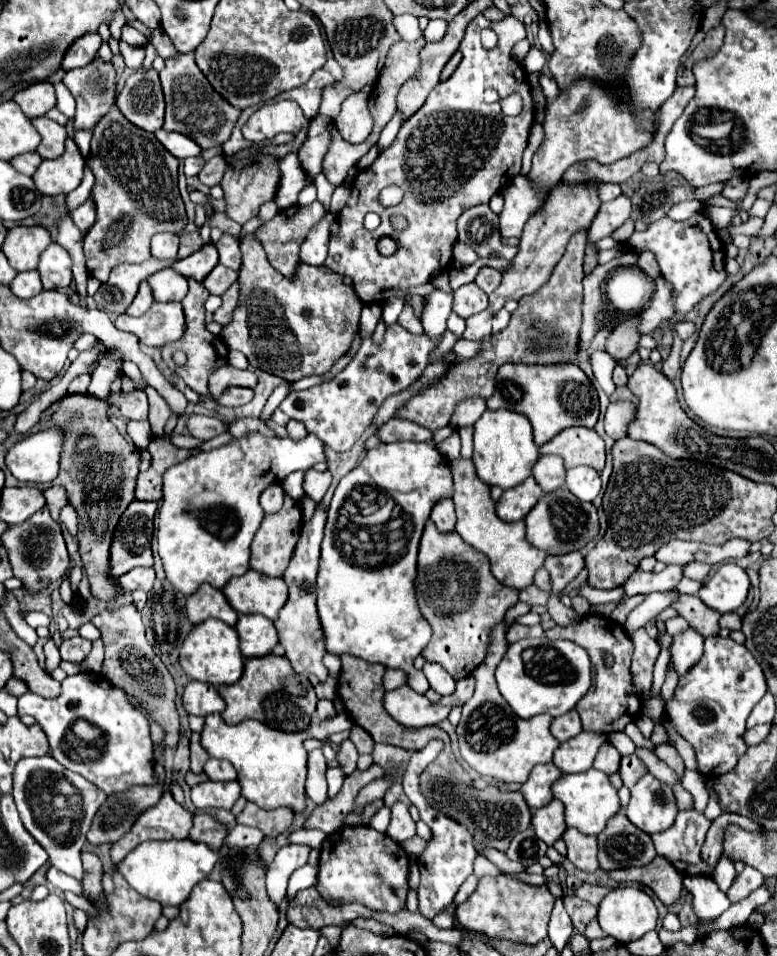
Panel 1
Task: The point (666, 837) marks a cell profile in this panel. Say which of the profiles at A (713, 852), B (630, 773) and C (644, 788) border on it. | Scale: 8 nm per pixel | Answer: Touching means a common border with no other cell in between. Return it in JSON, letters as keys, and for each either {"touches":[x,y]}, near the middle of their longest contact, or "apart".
{"A":{"touches":[701,848]},"B":"apart","C":{"touches":[669,826]}}

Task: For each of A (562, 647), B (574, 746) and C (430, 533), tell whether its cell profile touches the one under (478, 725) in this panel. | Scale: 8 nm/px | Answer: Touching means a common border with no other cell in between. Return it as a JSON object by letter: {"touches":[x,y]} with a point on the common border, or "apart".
{"A":{"touches":[506,700]},"B":{"touches":[554,751]},"C":{"touches":[488,647]}}

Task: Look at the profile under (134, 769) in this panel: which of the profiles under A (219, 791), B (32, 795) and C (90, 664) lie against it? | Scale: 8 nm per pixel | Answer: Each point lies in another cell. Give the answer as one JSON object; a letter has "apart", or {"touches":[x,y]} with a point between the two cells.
{"A":"apart","B":{"touches":[78,774]},"C":{"touches":[89,672]}}

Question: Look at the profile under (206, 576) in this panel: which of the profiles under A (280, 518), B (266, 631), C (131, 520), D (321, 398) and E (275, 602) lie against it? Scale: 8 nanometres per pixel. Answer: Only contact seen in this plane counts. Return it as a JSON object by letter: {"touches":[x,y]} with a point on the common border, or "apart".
{"A":{"touches":[252,540]},"B":"apart","C":{"touches":[157,510]},"D":{"touches":[318,438]},"E":{"touches":[235,576]}}

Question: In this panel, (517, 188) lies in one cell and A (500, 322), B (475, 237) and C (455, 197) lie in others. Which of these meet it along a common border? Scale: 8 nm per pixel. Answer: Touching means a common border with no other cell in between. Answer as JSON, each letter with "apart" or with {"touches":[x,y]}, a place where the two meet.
{"A":"apart","B":{"touches":[498,227]},"C":{"touches":[509,180]}}

